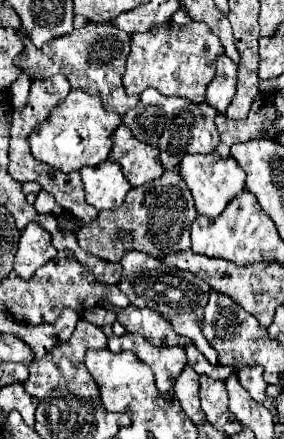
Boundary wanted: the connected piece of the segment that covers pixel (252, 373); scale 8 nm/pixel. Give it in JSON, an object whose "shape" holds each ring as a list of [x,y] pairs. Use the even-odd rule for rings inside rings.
{"shape":[[[249,366],[249,368],[241,368],[239,374],[237,374],[241,386],[249,392],[249,396],[263,404],[267,394],[265,394],[265,388],[267,388],[267,382],[263,380],[263,372],[261,372],[261,366]]]}

